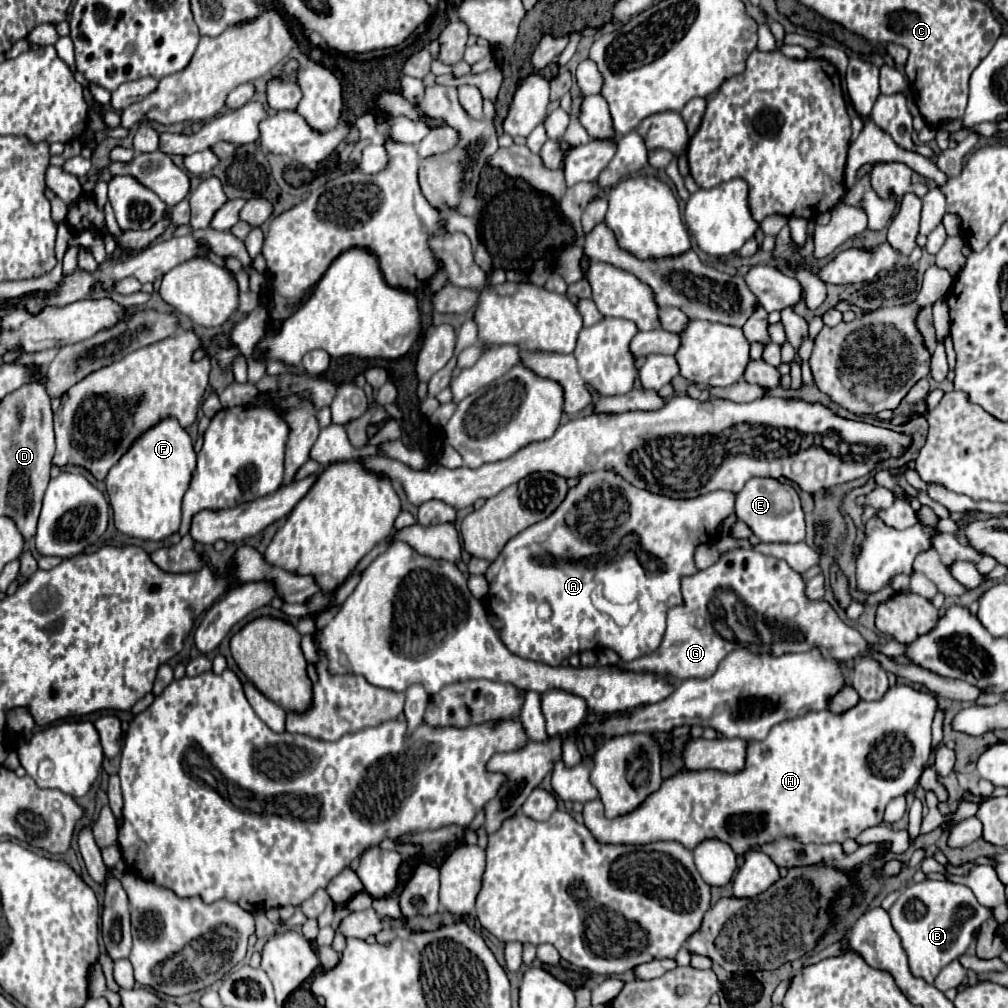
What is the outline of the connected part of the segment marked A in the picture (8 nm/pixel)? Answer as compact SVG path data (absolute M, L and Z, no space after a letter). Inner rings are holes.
M597 471L597 473L589 473L581 477L581 483L575 489L569 489L565 501L559 505L559 509L549 515L545 521L539 521L535 525L531 525L529 529L521 531L519 535L515 535L501 551L501 555L491 563L489 571L485 573L487 581L489 581L489 595L487 595L487 605L493 609L493 613L497 615L497 627L501 629L501 641L505 643L505 647L513 653L519 655L521 659L529 659L529 661L537 661L537 663L545 663L551 667L561 665L563 661L567 661L571 655L581 653L581 651L593 651L599 647L605 649L613 649L621 661L633 661L637 657L649 655L653 653L663 639L665 633L665 615L671 607L683 605L683 597L681 597L681 577L689 577L693 573L697 573L697 565L695 565L695 551L699 545L703 543L713 543L717 537L717 527L721 525L723 519L727 519L733 513L735 507L735 495L729 491L717 491L717 493L707 493L695 499L669 499L663 495L653 495L649 491L637 489L631 483L623 481L619 475L611 473L611 471ZM547 601L553 609L553 615L549 621L541 621L537 617L537 605Z

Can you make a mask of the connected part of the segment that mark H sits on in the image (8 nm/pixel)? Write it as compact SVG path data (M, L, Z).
M893 685L889 687L889 691L885 693L885 697L881 701L859 701L853 709L849 709L847 713L843 715L833 715L831 711L813 711L813 713L807 713L803 717L797 717L793 721L785 721L781 725L775 725L771 729L771 733L767 735L765 741L751 741L749 743L749 749L747 749L747 767L745 771L741 773L723 773L723 771L687 771L687 773L681 773L677 777L671 777L667 781L663 781L661 789L653 795L649 795L643 805L639 805L633 813L629 815L623 815L623 817L617 817L613 821L609 821L605 815L603 815L603 805L599 799L595 801L589 801L585 803L583 807L583 819L585 819L585 827L593 833L593 837L597 837L597 841L601 843L607 843L607 845L647 845L647 843L657 843L657 841L677 841L681 845L685 845L687 849L695 849L703 839L709 839L709 837L717 837L725 843L729 843L733 847L735 853L745 853L749 849L759 849L763 843L769 843L769 841L775 841L779 837L795 837L799 839L801 843L843 843L845 839L855 839L861 831L869 829L869 827L875 827L875 825L881 825L883 823L883 811L887 807L887 803L899 795L905 795L911 787L917 785L927 761L929 761L929 755L931 755L931 719L937 711L937 699L935 695L931 693L921 693L921 691L915 691L907 685Z

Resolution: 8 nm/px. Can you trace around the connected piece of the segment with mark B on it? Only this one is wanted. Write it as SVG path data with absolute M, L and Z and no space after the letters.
M921 881L909 885L887 913L909 957L911 973L923 977L927 983L933 983L945 965L961 957L973 941L975 929L993 917L987 907L979 905L969 887L947 881Z

